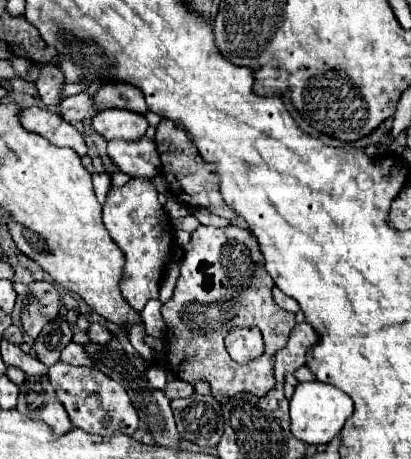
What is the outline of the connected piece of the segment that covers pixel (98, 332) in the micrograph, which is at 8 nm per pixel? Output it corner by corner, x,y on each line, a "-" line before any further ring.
92,323
92,325
88,327
88,337
90,337
90,341
94,341
94,343
106,345
106,343
112,339
112,333
110,333
106,327
102,327
100,323

